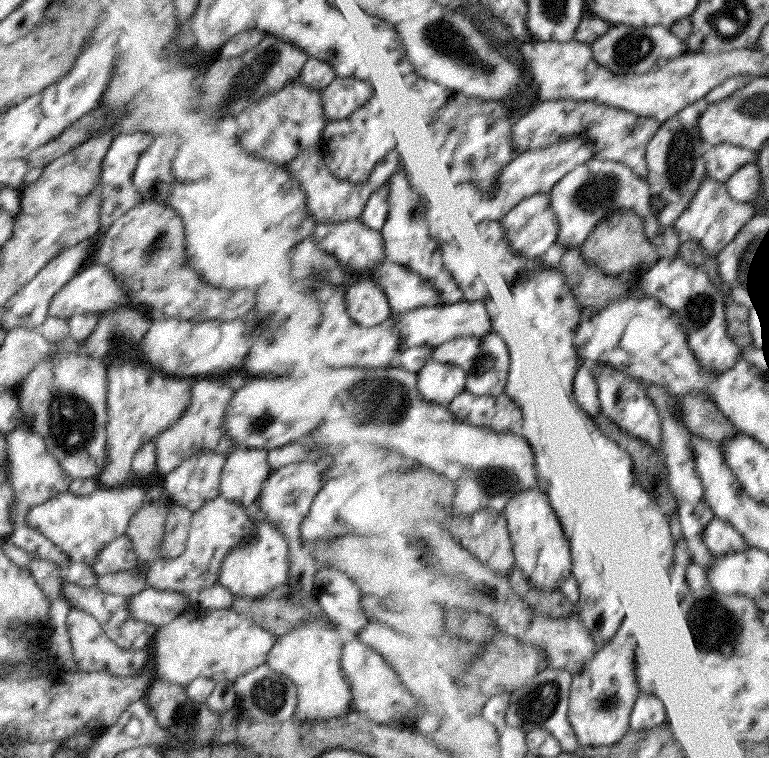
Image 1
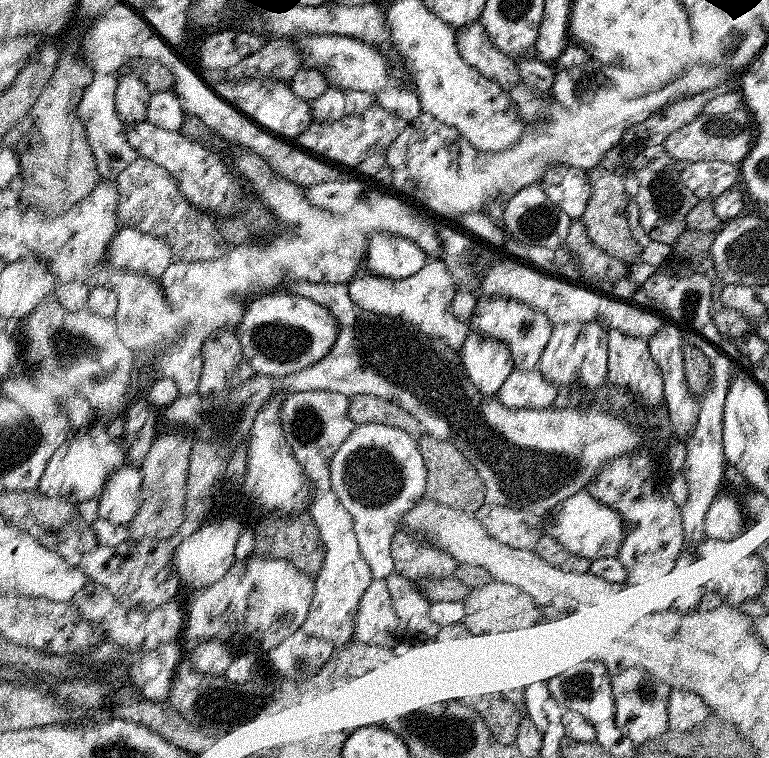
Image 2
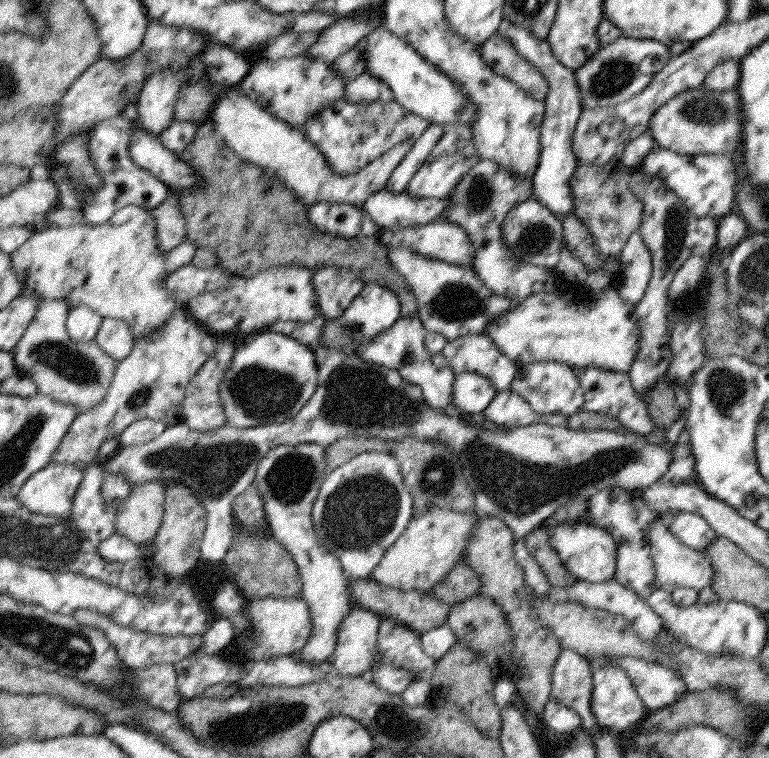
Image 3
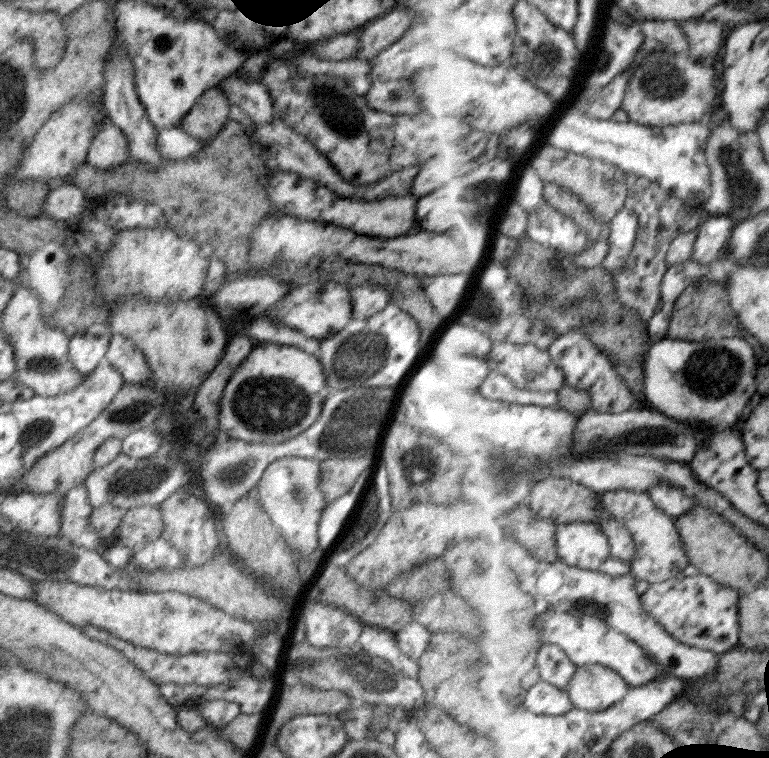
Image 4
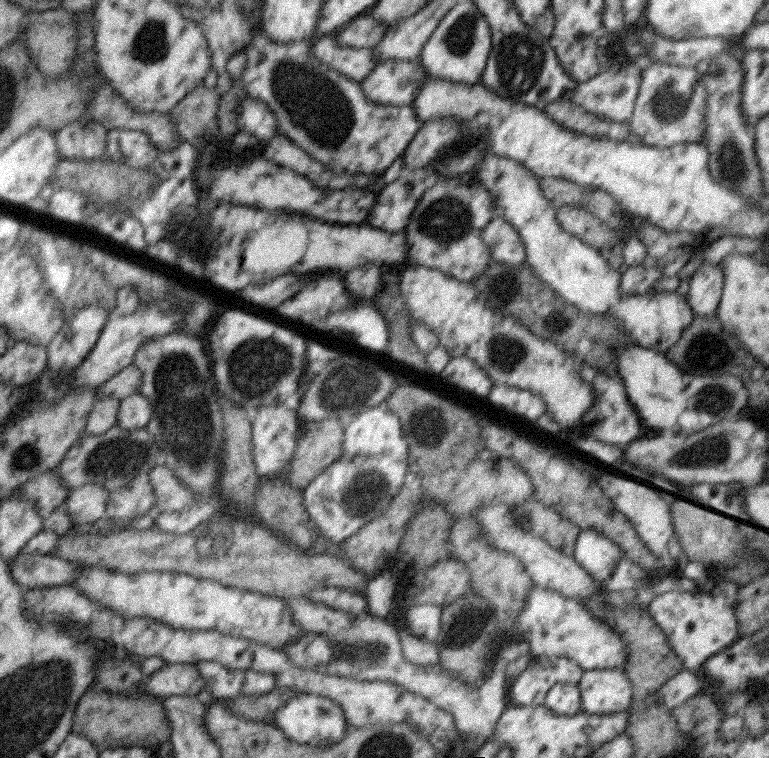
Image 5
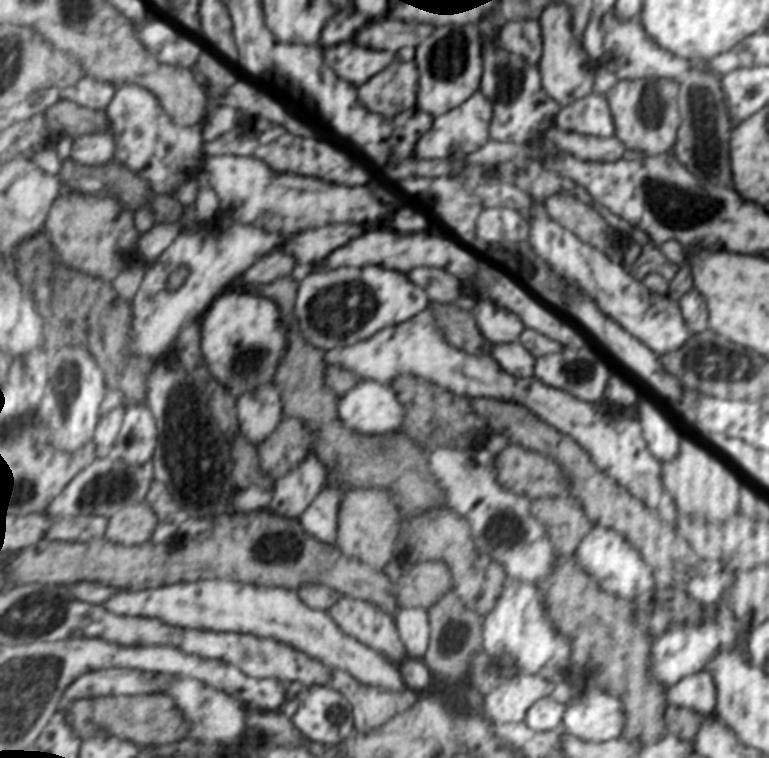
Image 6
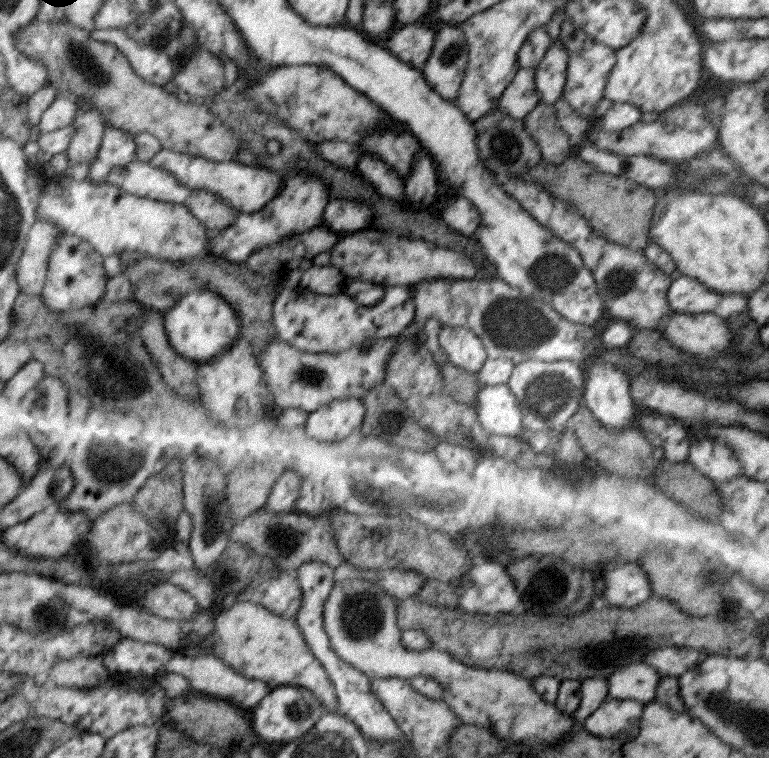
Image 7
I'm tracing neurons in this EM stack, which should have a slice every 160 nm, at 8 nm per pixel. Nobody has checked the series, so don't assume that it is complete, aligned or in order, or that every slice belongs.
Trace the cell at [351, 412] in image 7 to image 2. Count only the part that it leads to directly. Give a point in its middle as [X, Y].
[386, 471]

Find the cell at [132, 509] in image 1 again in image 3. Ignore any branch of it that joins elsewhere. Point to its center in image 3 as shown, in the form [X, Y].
[52, 492]

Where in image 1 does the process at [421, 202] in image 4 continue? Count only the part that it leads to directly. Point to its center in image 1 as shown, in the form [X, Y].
[467, 139]

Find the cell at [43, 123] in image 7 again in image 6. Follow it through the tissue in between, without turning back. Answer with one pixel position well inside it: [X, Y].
[94, 94]

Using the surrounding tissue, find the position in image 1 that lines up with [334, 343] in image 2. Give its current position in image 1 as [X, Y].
[303, 416]

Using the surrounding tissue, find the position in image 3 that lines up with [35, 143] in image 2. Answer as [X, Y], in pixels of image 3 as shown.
[59, 178]

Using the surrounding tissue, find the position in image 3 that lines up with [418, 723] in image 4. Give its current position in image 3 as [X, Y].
[432, 719]

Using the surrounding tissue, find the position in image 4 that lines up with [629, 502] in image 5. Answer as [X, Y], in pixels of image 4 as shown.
[615, 499]

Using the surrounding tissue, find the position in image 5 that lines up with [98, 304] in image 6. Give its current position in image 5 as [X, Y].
[105, 294]

